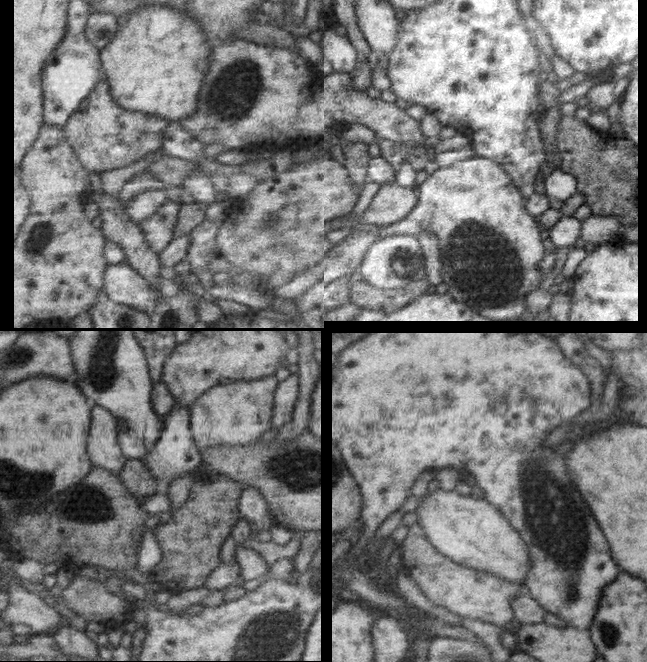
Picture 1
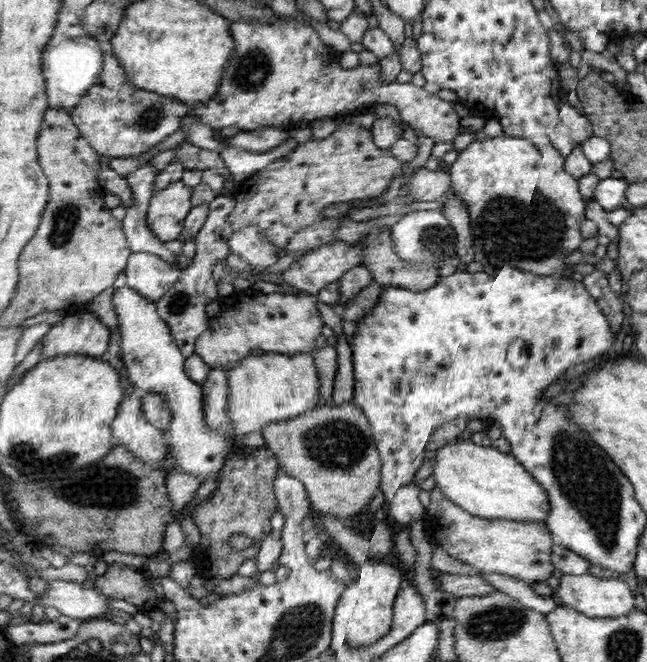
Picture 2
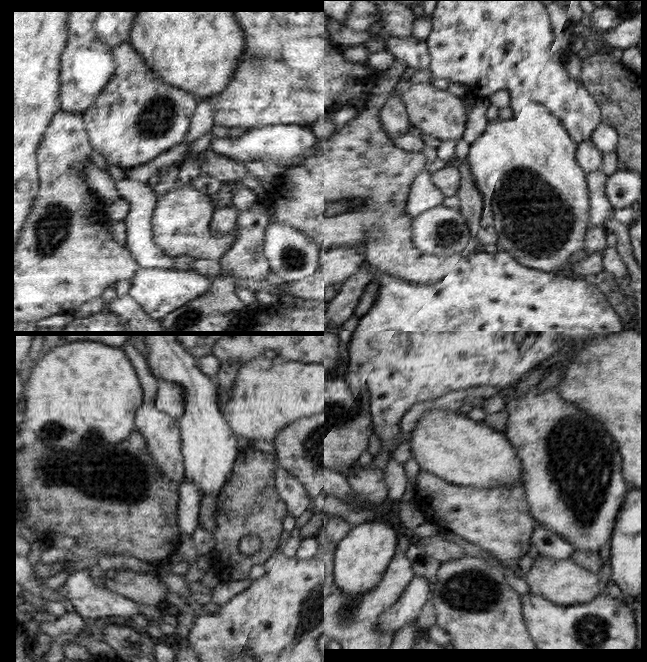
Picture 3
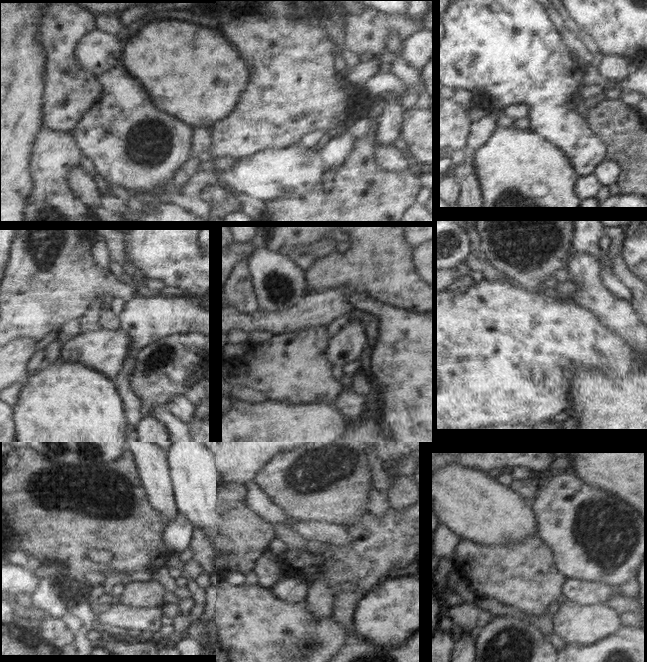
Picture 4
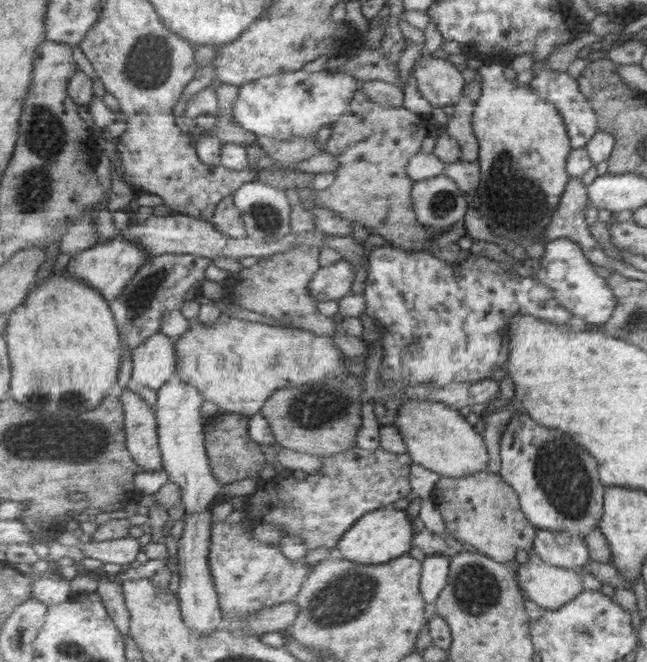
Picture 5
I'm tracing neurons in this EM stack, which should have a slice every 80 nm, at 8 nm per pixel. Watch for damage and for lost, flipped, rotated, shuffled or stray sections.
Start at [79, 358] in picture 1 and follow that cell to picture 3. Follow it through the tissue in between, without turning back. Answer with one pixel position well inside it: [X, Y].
[209, 446]

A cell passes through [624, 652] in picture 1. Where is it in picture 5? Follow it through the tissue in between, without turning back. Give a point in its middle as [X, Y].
[630, 526]

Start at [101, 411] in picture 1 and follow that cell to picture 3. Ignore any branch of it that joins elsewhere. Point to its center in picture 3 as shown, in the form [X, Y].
[163, 437]

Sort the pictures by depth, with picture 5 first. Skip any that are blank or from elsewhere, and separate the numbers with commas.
5, 4, 3, 2, 1

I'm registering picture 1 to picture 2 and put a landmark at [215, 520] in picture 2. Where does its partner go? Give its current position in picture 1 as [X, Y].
[177, 538]

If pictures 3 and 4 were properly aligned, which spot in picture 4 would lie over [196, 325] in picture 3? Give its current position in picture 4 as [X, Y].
[176, 359]

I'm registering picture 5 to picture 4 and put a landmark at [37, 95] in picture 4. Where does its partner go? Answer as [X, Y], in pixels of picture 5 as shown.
[47, 9]

